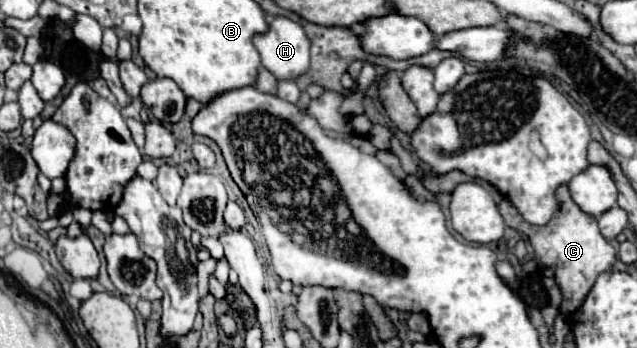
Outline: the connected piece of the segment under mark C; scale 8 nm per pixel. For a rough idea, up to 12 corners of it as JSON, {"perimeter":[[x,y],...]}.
{"perimeter":[[560,184],[558,212],[528,224],[502,198],[506,226],[554,270],[560,312],[580,308],[616,250]]}

